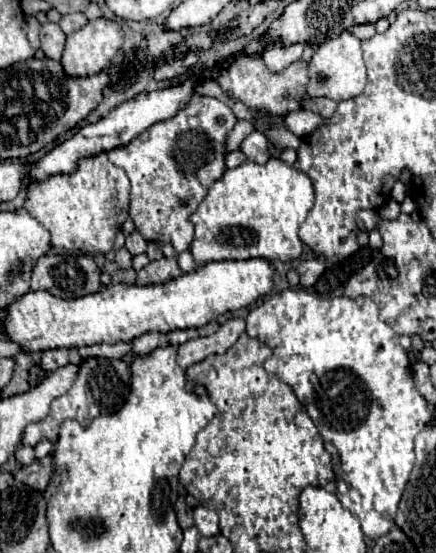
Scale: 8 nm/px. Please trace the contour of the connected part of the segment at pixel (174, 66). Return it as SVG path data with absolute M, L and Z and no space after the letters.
M189 52L189 54L187 54L185 58L181 58L181 60L165 62L165 64L161 64L159 68L155 68L153 78L155 78L157 82L161 82L161 80L173 80L173 78L179 78L179 76L183 76L185 72L193 70L197 64L199 64L197 54L195 54L195 52Z

